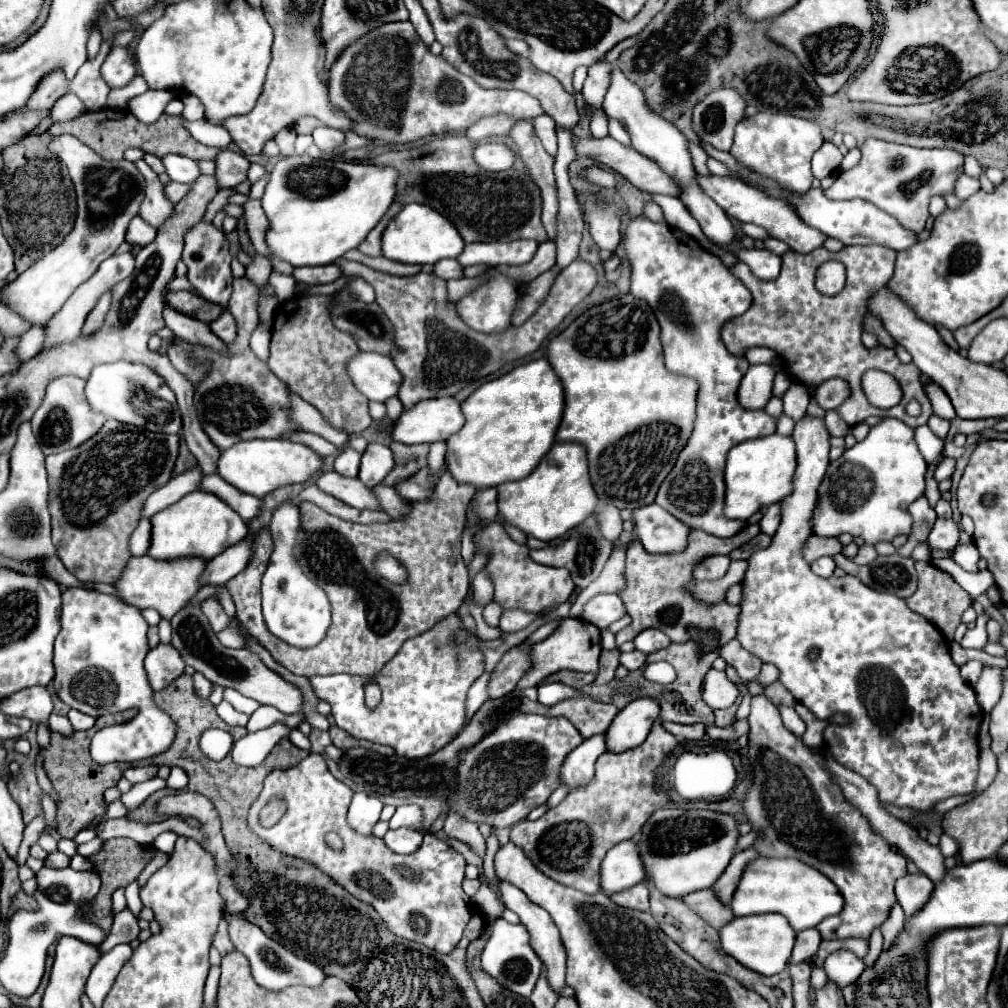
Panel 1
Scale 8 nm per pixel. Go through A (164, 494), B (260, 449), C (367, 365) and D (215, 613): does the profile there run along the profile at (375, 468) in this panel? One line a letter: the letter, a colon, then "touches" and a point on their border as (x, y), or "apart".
A: apart
B: apart
C: apart
D: apart

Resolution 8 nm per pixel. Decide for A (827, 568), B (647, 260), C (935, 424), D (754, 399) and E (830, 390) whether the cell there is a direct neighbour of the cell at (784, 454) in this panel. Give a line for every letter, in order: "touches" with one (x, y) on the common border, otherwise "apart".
A: apart
B: touches (723, 476)
C: apart
D: apart
E: apart

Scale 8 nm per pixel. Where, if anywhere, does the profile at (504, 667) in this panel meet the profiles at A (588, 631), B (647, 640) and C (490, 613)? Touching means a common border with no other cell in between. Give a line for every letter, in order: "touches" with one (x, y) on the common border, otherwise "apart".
A: touches (529, 669)
B: apart
C: apart

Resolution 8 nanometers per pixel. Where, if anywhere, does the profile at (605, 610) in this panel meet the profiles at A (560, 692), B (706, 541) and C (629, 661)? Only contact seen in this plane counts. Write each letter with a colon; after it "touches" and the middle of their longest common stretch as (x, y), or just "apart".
A: apart
B: touches (623, 603)
C: apart

